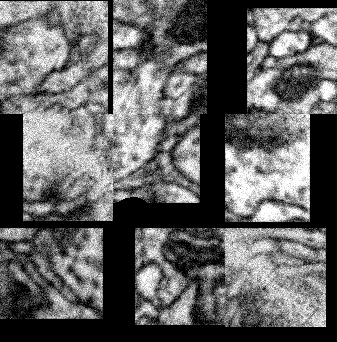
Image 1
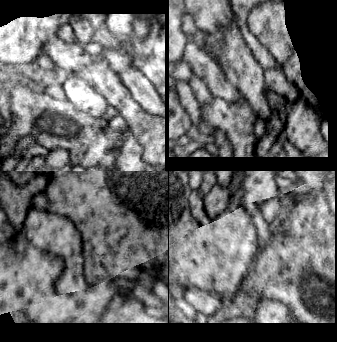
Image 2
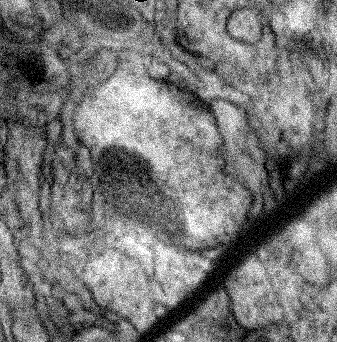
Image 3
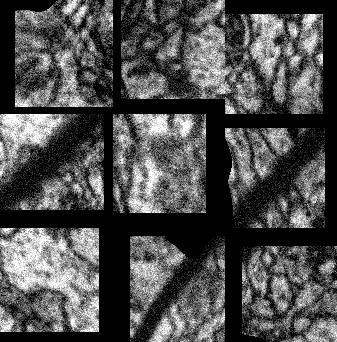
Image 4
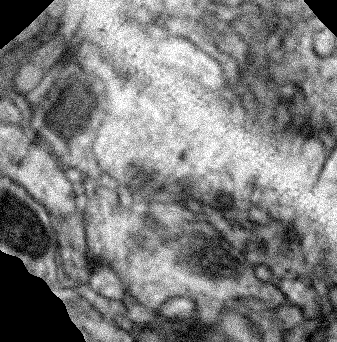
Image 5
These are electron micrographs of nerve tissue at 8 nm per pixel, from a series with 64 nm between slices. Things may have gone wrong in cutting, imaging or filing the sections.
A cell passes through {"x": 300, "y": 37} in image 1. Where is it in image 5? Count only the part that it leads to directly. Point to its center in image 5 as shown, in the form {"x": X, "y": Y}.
{"x": 306, "y": 297}

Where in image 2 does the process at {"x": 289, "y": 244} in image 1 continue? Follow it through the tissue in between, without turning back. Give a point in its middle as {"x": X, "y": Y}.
{"x": 214, "y": 202}

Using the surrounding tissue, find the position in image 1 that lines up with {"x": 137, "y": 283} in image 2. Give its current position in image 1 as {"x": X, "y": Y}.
{"x": 65, "y": 203}

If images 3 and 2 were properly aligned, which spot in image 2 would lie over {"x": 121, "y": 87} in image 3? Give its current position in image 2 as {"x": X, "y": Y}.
{"x": 223, "y": 274}

